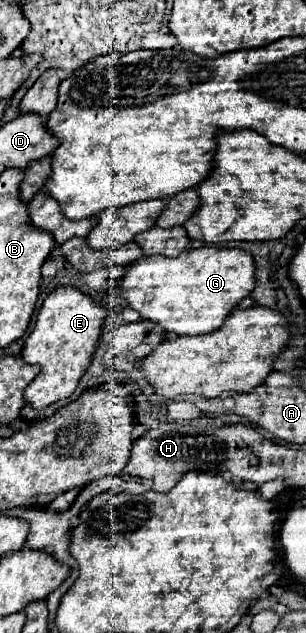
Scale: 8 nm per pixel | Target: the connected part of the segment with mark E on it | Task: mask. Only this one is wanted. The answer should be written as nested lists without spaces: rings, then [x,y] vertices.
[[[62,286],[46,296],[38,312],[36,326],[22,348],[22,360],[26,364],[40,366],[38,376],[24,390],[24,400],[32,408],[42,410],[60,398],[68,398],[76,390],[78,380],[88,368],[90,356],[98,344],[106,316],[106,308],[98,306],[90,296],[72,286]]]

